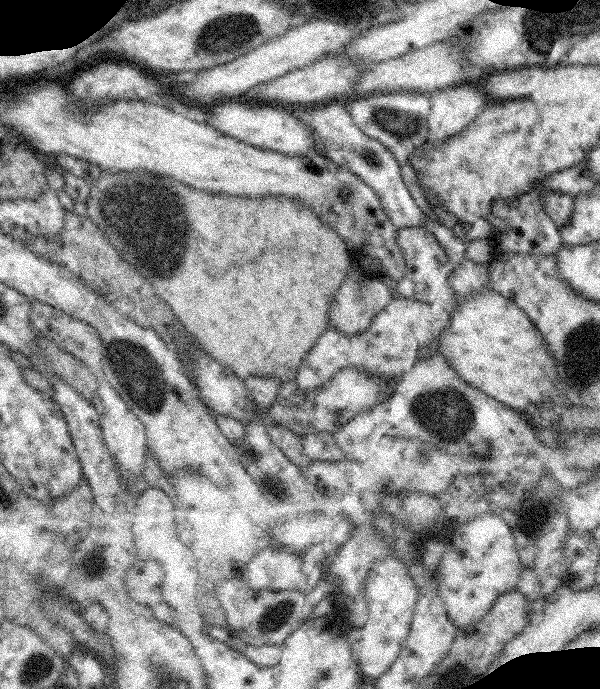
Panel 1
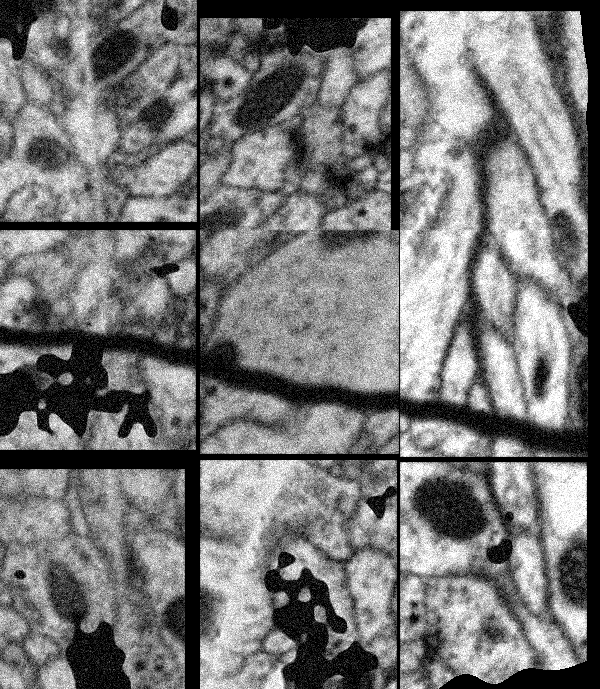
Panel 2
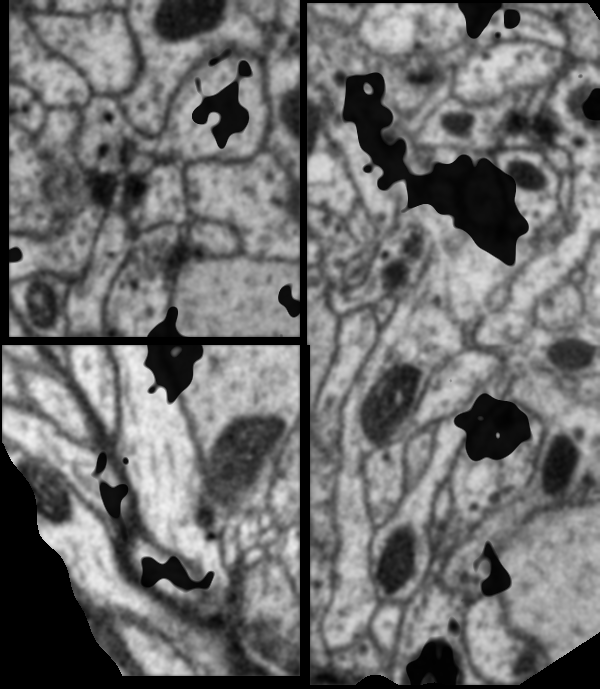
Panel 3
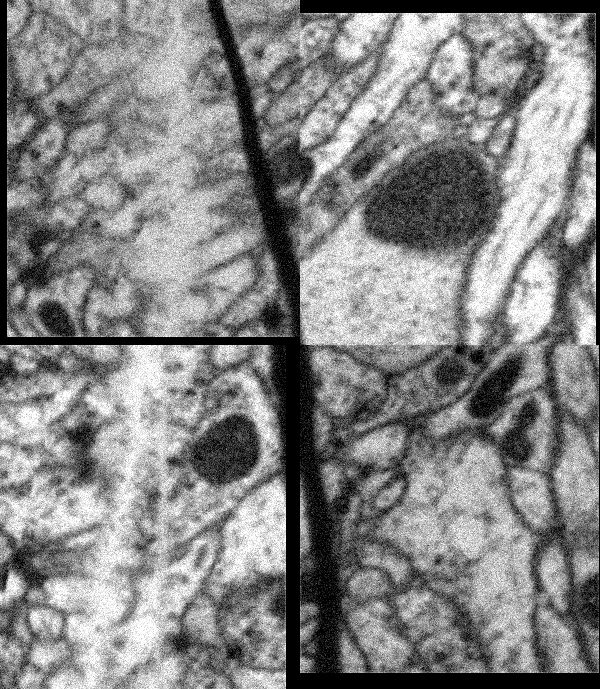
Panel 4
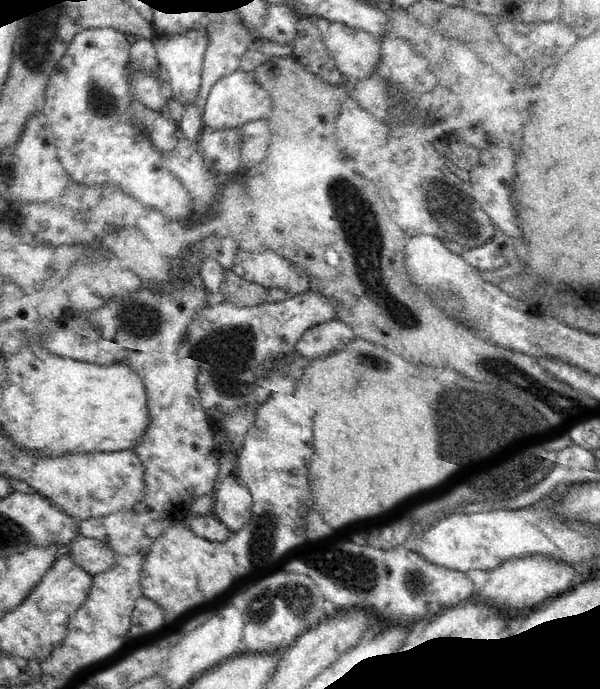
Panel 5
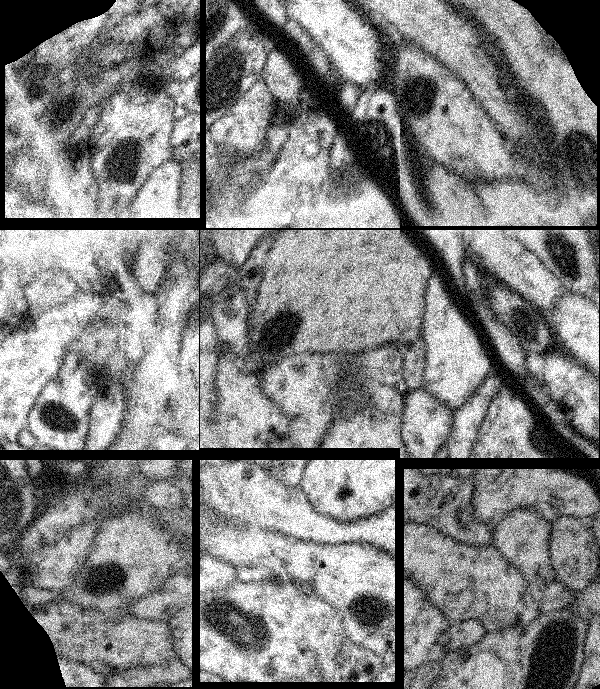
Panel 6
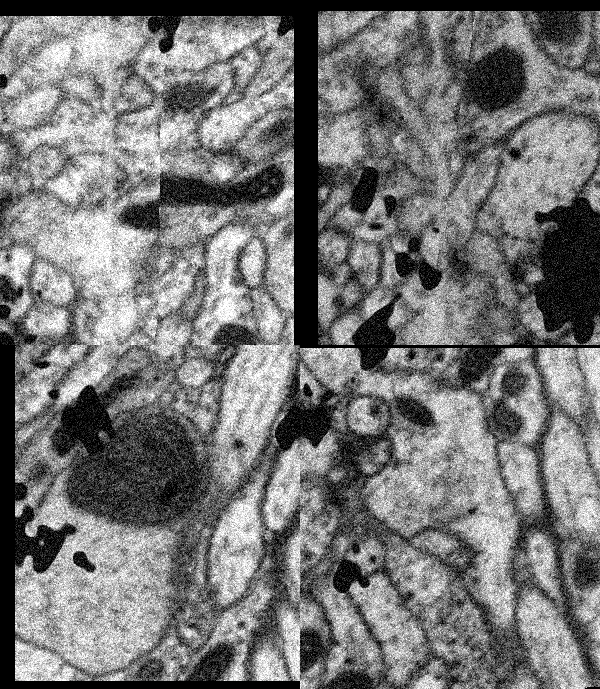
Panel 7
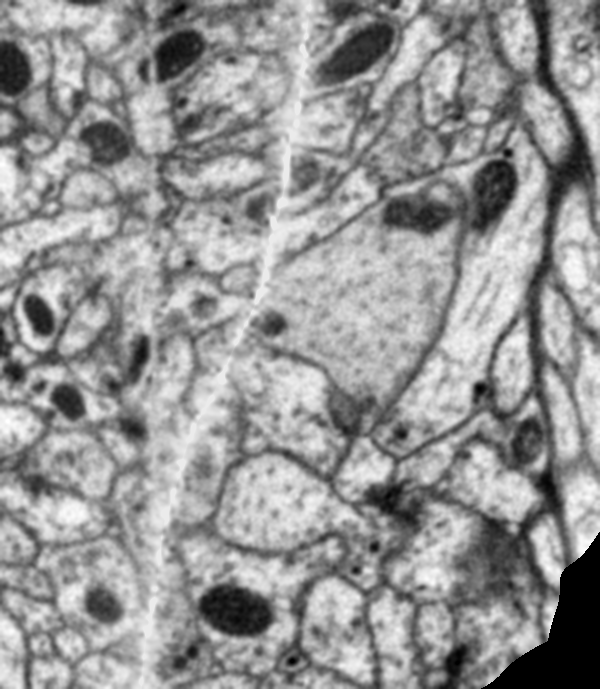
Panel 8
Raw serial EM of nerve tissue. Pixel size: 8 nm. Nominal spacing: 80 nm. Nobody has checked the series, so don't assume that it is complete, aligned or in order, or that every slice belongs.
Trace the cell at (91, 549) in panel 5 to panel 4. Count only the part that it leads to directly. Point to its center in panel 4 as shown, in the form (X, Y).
(365, 584)

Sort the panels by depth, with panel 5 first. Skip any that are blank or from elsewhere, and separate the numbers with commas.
5, 7, 4, 1, 3, 8, 2, 6

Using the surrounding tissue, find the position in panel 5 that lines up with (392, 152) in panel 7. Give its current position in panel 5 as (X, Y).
(54, 239)

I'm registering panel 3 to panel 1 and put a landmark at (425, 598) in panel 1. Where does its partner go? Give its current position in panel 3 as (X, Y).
(466, 51)

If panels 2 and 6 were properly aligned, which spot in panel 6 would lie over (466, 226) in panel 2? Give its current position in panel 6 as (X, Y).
(413, 161)

